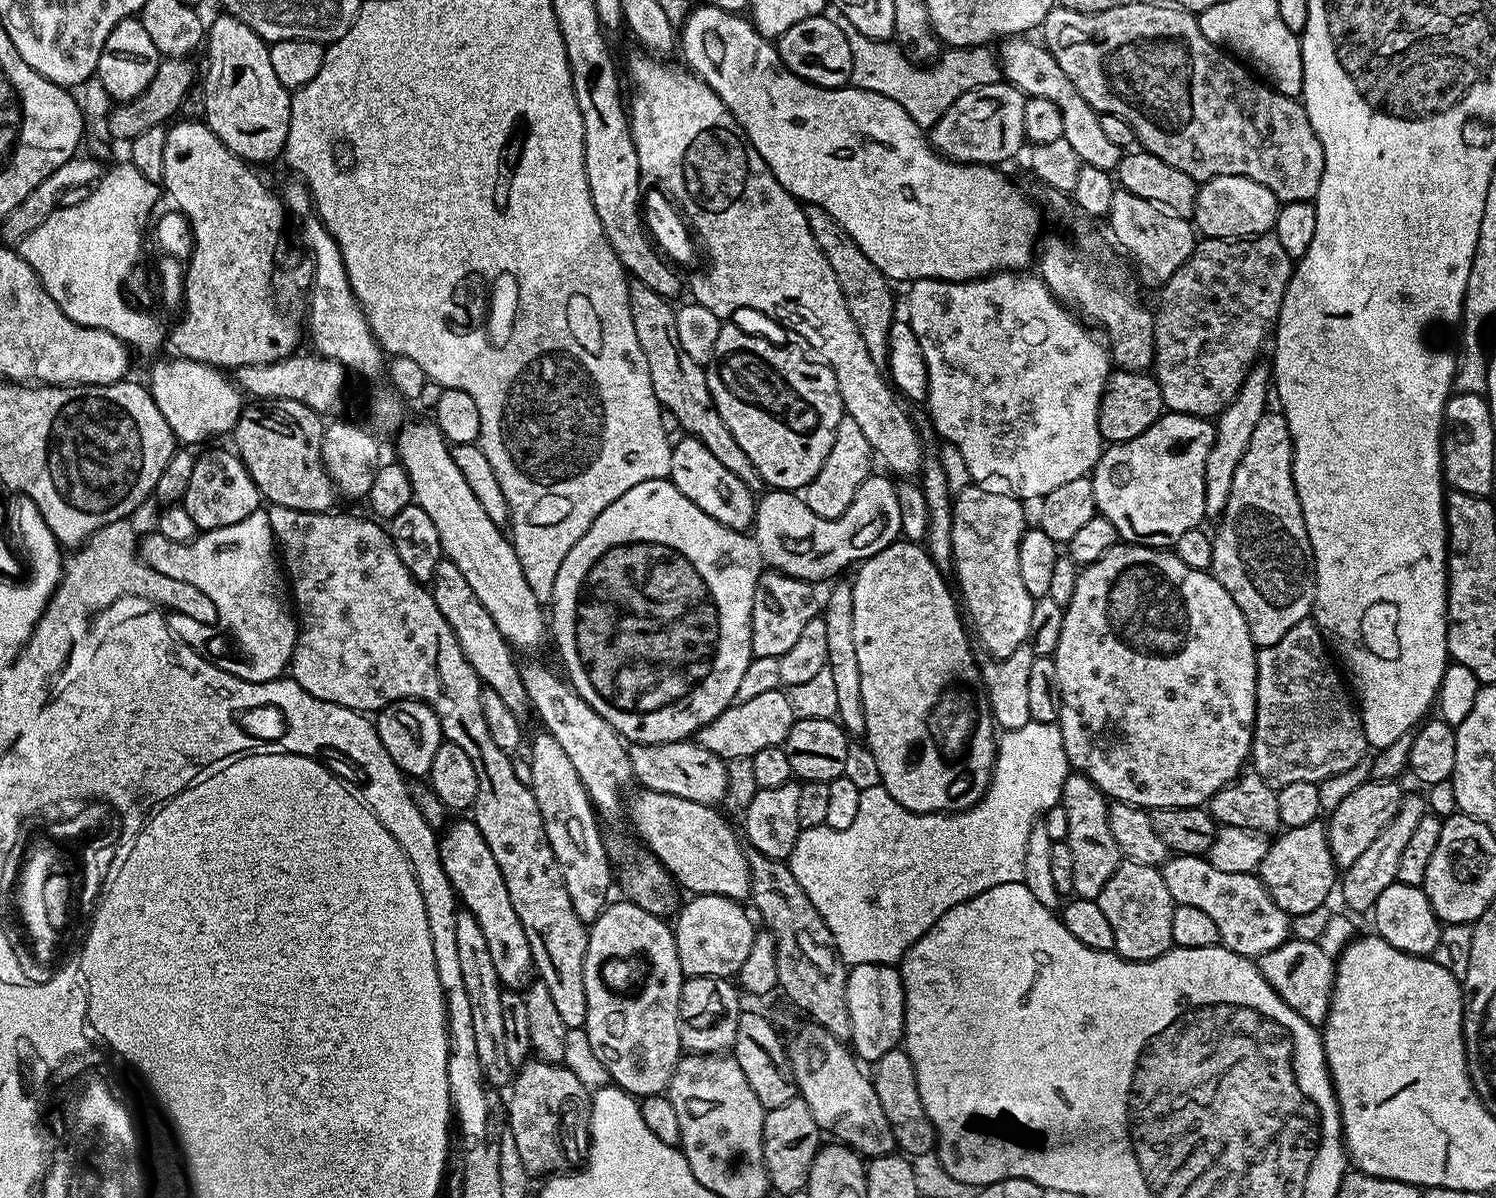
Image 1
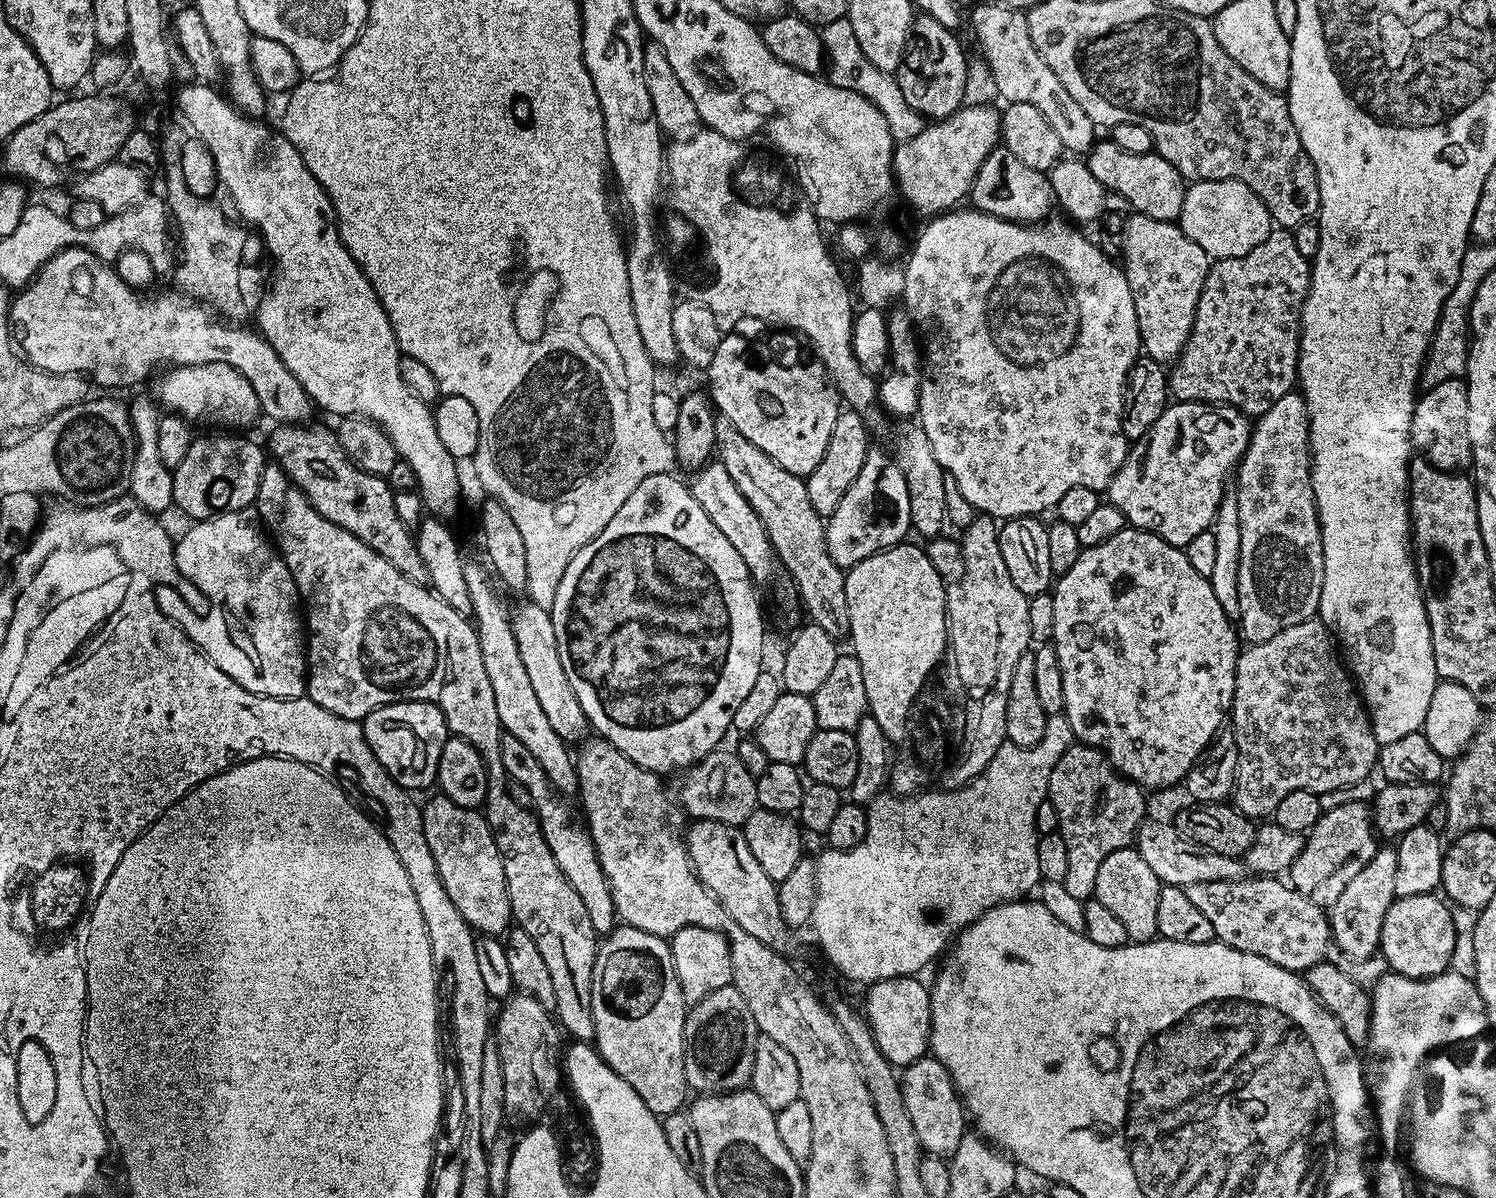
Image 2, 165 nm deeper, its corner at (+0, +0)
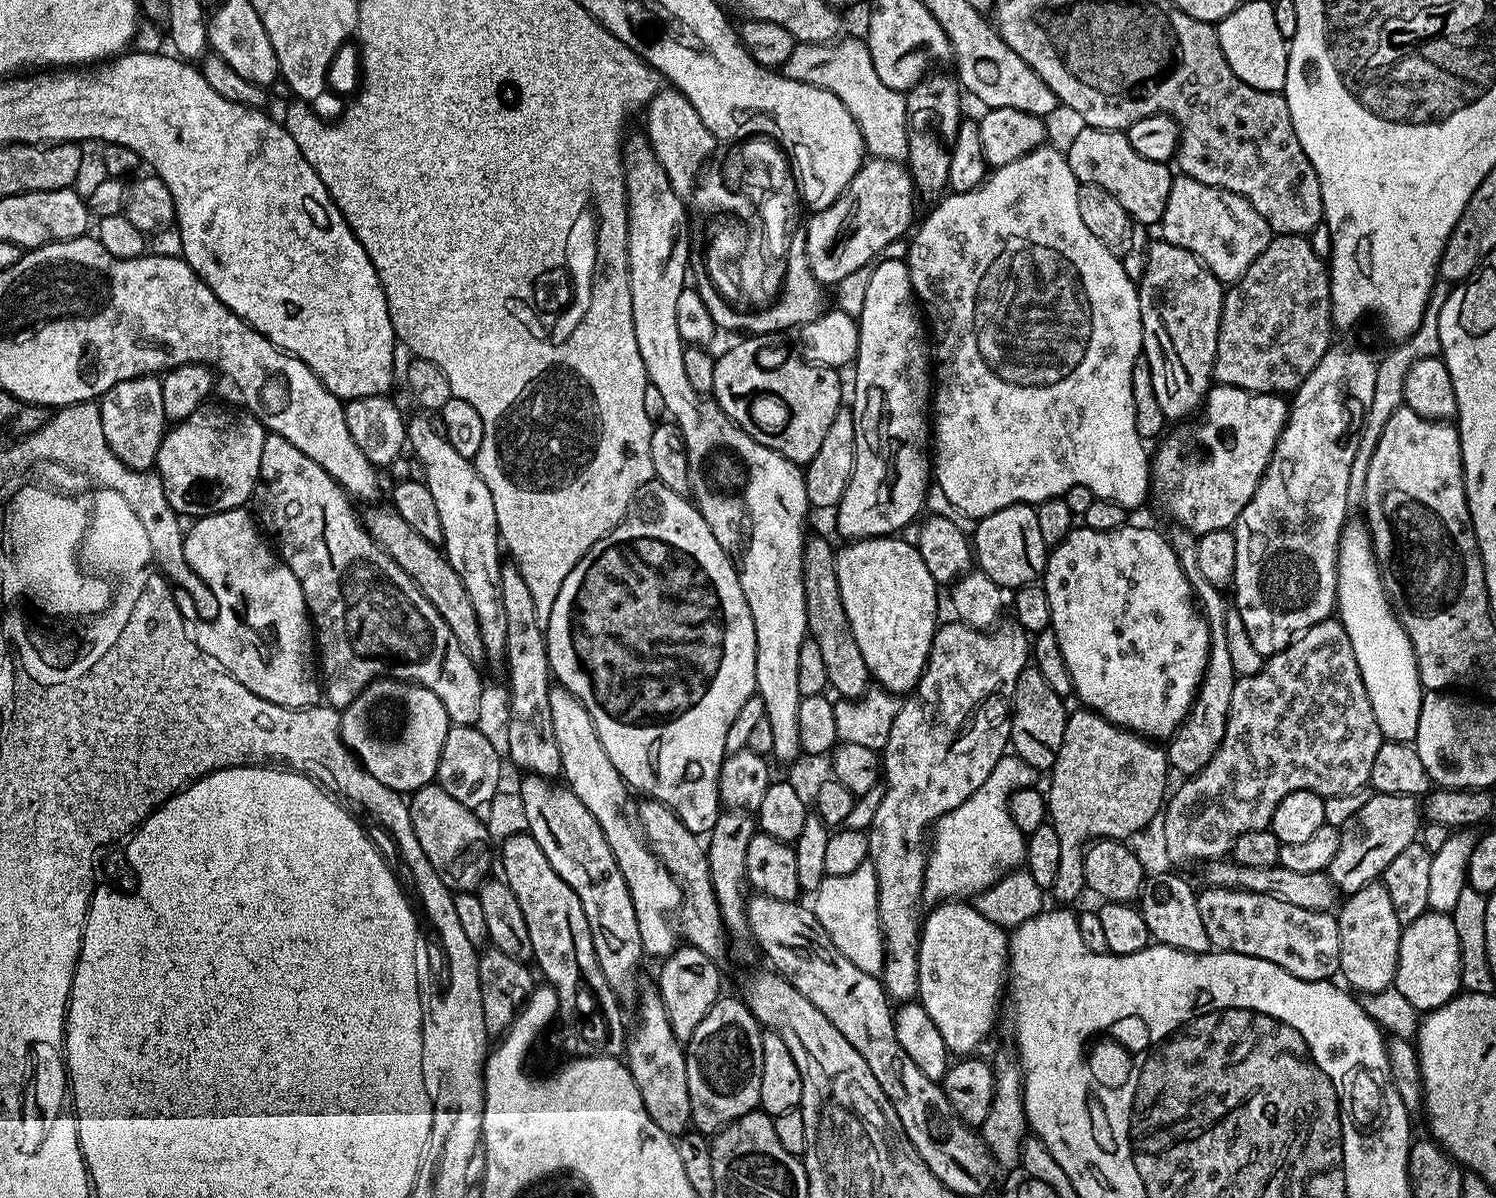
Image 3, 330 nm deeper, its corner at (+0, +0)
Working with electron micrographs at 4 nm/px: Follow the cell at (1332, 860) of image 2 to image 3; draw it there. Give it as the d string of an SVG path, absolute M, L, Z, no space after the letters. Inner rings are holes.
M1372 794L1369 800L1340 828L1338 854L1330 862L1327 873L1337 893L1351 894L1362 886L1379 881L1386 866L1406 846L1417 843L1422 827L1422 808L1417 797L1398 794Z

